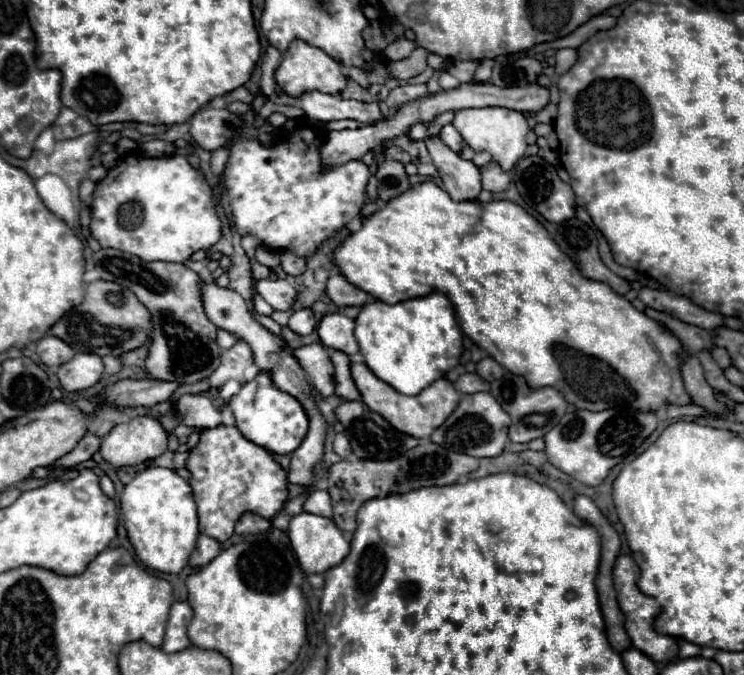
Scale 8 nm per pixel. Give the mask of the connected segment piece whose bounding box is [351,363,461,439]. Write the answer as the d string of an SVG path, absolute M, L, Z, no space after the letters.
M351 363L351 373L353 373L357 389L361 391L363 403L369 409L375 409L375 413L383 415L395 429L399 429L401 433L411 435L415 439L429 439L431 433L439 425L443 425L443 421L453 413L453 409L457 407L457 403L461 399L461 393L455 391L451 381L447 381L447 379L439 379L439 381L431 383L427 389L423 389L423 393L419 393L415 397L407 397L407 395L397 393L391 385L387 385L379 377L375 377L373 371L365 363Z

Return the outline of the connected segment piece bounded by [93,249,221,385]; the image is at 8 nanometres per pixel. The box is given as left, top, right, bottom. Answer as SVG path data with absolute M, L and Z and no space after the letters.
M99 249L93 253L93 261L101 279L127 285L151 311L153 335L145 361L145 371L151 379L193 385L207 379L219 367L221 349L215 343L217 327L205 315L203 281L193 269L183 263L145 263L139 257L117 249Z

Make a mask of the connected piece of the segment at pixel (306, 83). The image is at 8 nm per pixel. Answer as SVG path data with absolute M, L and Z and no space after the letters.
M295 39L283 53L283 61L275 71L275 81L279 81L279 85L283 85L283 89L287 89L287 93L291 93L293 97L305 93L307 89L319 89L321 93L341 93L347 85L347 79L343 75L343 65L339 61L329 57L319 47L307 45L305 41L299 39Z

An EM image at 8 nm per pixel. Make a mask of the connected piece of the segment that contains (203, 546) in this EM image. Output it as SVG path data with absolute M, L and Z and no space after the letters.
M199 535L197 539L197 547L195 551L191 553L191 559L189 559L189 565L191 567L203 567L207 565L209 561L213 561L221 551L221 543L207 537L207 535Z

